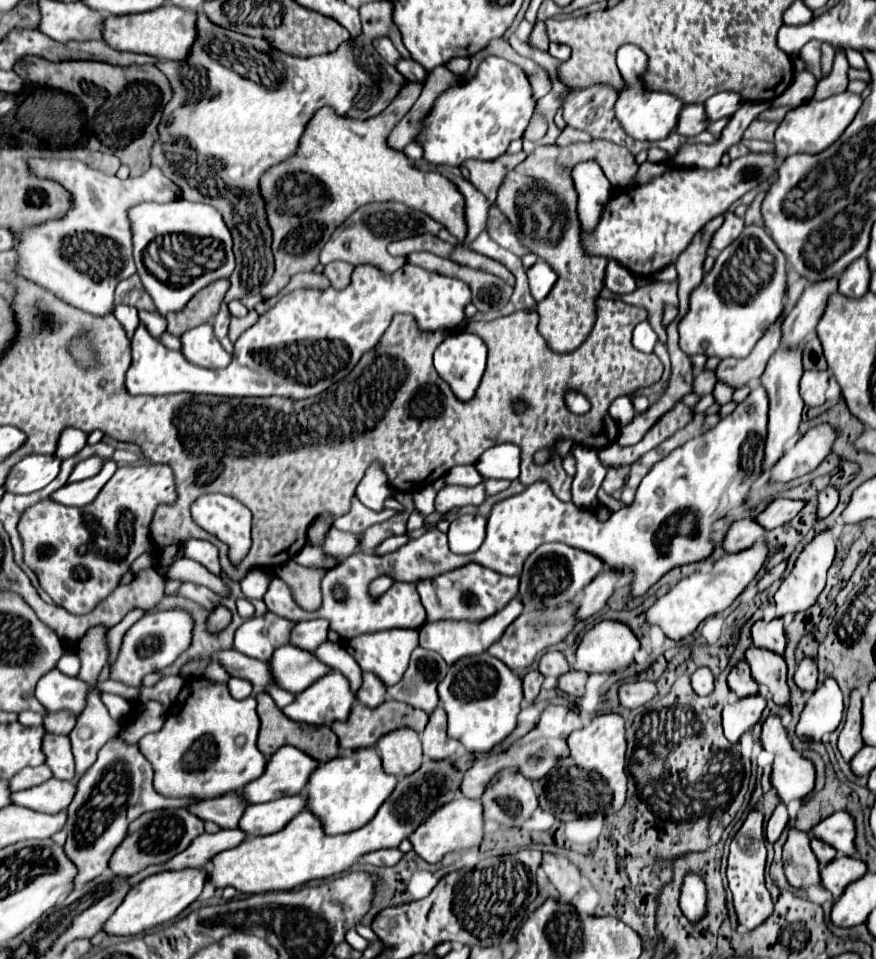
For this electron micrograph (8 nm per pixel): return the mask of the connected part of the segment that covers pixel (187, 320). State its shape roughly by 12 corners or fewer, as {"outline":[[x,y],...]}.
{"outline":[[216,279],[166,317],[168,331],[180,337],[196,325],[212,323],[228,279]]}

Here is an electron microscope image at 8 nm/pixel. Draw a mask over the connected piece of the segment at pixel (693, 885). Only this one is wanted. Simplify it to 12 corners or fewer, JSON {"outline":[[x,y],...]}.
{"outline":[[688,871],[678,905],[690,923],[704,919],[704,877]]}

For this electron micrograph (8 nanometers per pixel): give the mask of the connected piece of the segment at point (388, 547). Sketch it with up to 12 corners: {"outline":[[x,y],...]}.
{"outline":[[406,535],[384,539],[374,553],[384,555],[408,541]]}

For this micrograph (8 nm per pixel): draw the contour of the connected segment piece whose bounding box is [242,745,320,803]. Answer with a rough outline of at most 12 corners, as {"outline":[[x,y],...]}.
{"outline":[[286,745],[268,757],[262,777],[242,789],[266,803],[306,789],[320,763]]}

